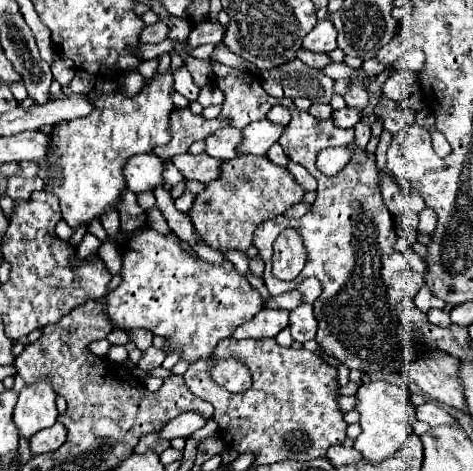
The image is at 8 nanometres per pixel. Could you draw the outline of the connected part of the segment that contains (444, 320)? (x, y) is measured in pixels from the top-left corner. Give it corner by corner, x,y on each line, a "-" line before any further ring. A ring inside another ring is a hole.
433,309
433,311
427,315
427,319
429,319
429,323
439,325
439,327
449,327
449,325
451,325
449,313
447,313
447,311
441,311
441,309

